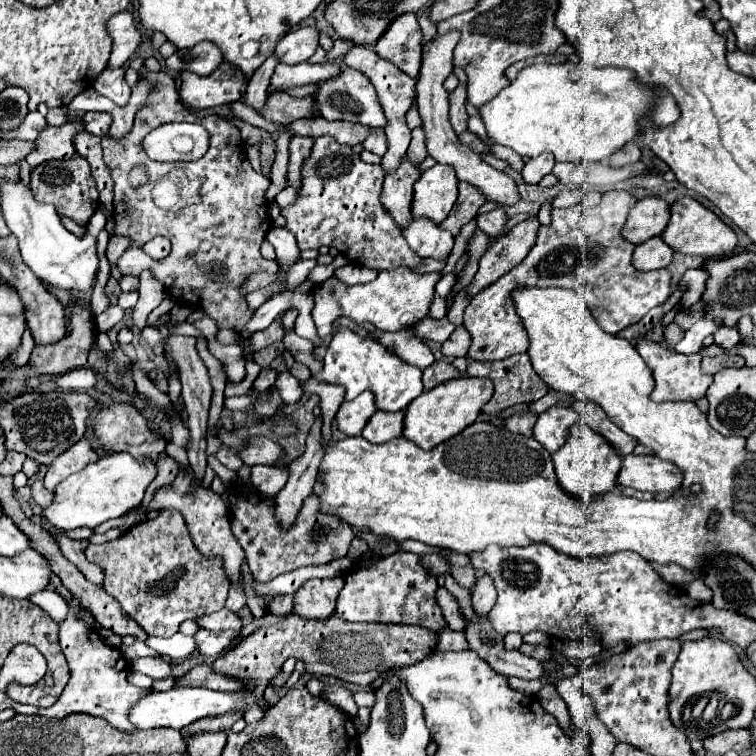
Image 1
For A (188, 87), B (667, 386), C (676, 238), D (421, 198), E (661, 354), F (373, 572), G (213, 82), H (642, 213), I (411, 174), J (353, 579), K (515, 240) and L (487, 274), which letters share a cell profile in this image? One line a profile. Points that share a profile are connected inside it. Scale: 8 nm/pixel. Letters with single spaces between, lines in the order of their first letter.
A G
B E
C
D
F J
H
I
K L

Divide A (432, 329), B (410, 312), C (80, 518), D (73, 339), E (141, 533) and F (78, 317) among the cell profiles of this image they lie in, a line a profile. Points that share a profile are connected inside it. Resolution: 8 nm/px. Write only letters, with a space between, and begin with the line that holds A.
A
B
C
D F
E

